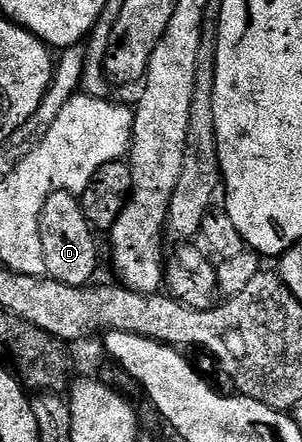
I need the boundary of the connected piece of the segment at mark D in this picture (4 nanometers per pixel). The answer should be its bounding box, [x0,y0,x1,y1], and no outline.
[41,192,97,288]

